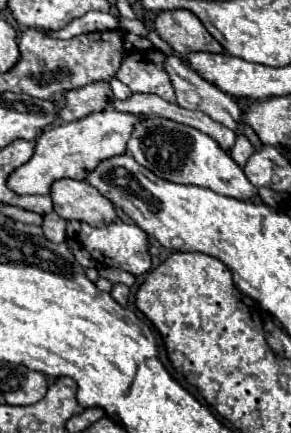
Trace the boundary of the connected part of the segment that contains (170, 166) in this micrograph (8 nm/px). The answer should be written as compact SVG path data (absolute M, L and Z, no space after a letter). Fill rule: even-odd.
M140 118L128 140L128 152L138 164L152 170L156 176L176 184L194 184L200 188L210 188L216 194L238 200L252 200L258 194L258 188L248 182L244 170L226 152L222 152L220 146L216 146L216 142L208 138L208 134L192 130L192 126L184 126L168 118Z

